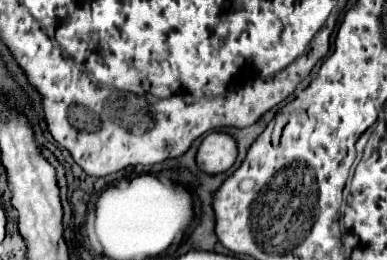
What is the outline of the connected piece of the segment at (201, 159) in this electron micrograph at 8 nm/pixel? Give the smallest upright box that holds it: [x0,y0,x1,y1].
[196,133,236,175]

